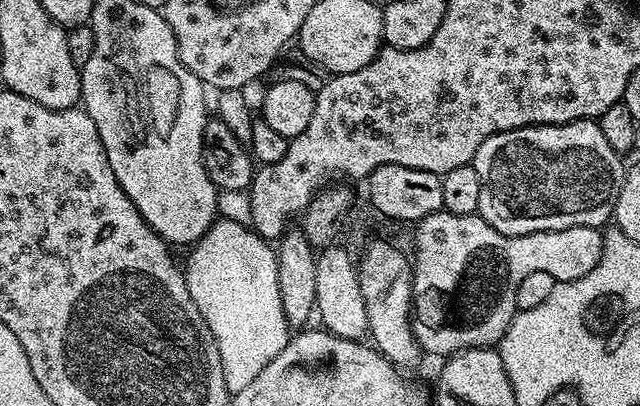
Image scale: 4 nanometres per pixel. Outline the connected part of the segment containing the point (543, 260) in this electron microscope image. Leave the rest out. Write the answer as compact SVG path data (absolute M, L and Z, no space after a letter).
M448 211L433 212L417 221L414 232L414 256L412 255L412 279L414 297L412 312L414 337L422 347L423 353L441 358L449 358L466 348L489 348L497 345L508 326L514 320L512 301L516 286L528 274L544 270L552 274L555 282L584 278L596 262L600 262L603 233L588 226L572 226L568 230L548 230L536 234L509 236L500 234L487 220L475 214L457 216Z

